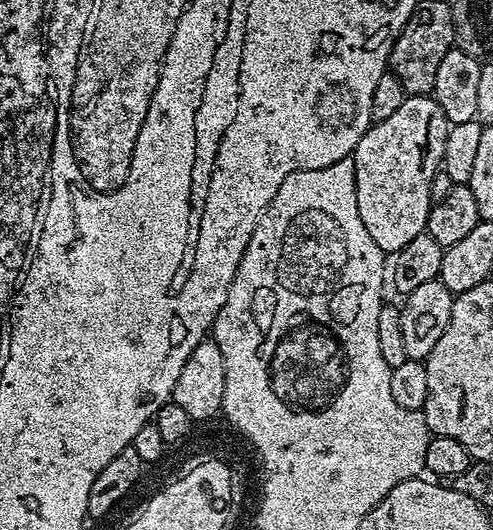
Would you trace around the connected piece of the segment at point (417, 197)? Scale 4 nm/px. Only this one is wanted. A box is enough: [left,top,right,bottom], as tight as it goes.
[353,95,448,253]

